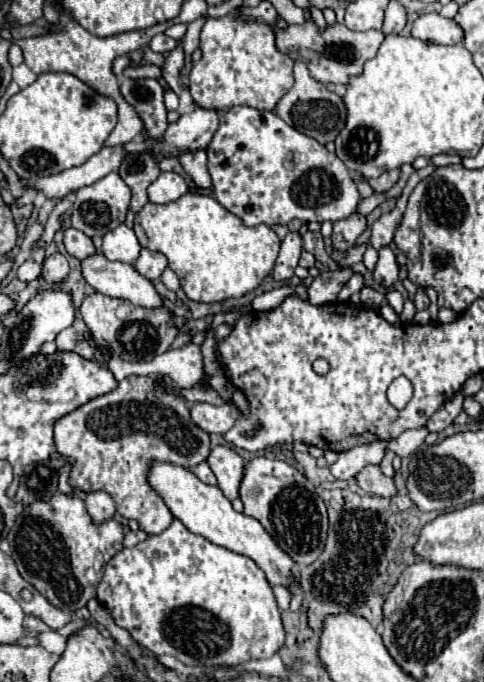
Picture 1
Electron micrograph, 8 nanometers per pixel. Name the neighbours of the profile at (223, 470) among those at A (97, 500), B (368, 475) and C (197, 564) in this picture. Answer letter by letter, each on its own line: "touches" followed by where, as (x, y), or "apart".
A: apart
B: apart
C: apart

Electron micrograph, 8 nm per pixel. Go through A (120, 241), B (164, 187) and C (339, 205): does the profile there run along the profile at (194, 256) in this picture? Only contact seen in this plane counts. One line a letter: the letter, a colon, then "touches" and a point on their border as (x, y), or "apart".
A: touches (137, 237)
B: touches (169, 201)
C: touches (237, 215)

